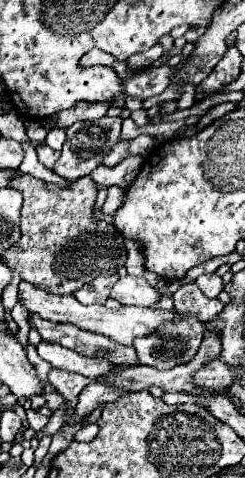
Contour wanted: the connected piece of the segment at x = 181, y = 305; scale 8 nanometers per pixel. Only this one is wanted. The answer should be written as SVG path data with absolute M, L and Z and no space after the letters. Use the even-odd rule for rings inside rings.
M196 284L180 286L180 288L174 292L172 298L174 298L174 308L176 308L178 312L198 316L202 322L212 320L212 318L218 316L218 314L222 312L222 308L224 308L224 304L222 304L218 298L216 298L216 300L206 298Z

